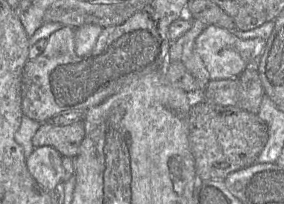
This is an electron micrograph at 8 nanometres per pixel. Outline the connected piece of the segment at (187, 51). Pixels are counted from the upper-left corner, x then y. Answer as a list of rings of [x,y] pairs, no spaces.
[[[192,20],[192,26],[188,32],[178,40],[171,42],[169,59],[171,62],[180,61],[198,82],[199,89],[205,91],[210,80],[209,73],[200,56],[195,50],[195,41],[206,25],[200,20]]]

